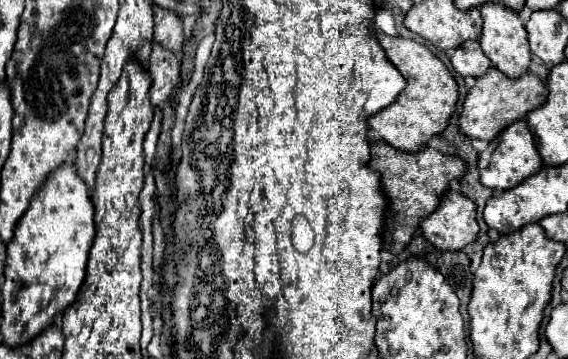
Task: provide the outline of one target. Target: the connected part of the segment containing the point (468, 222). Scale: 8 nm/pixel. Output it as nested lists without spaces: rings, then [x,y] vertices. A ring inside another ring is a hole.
[[[449,191],[447,195],[441,197],[439,209],[421,221],[421,231],[423,231],[425,239],[439,251],[461,251],[461,249],[465,249],[467,245],[475,243],[477,233],[479,233],[479,225],[475,221],[475,203],[467,197],[463,197],[461,193]]]

